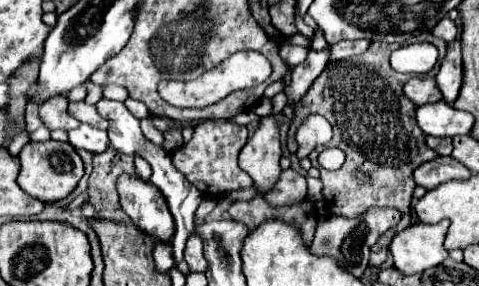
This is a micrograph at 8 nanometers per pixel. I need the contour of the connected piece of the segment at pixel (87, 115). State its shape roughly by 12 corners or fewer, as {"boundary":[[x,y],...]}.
{"boundary":[[69,102],[67,112],[79,122],[109,128],[95,106],[87,102]]}

